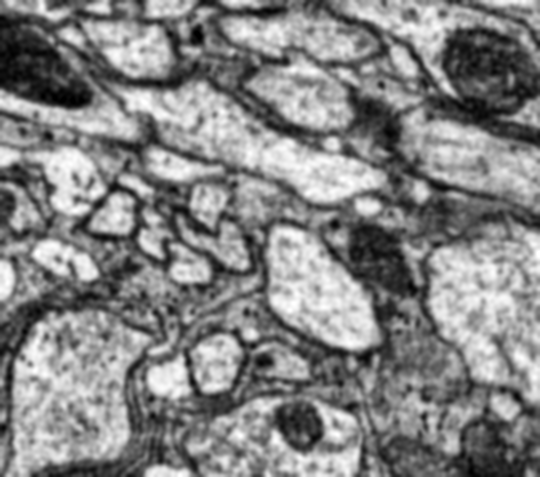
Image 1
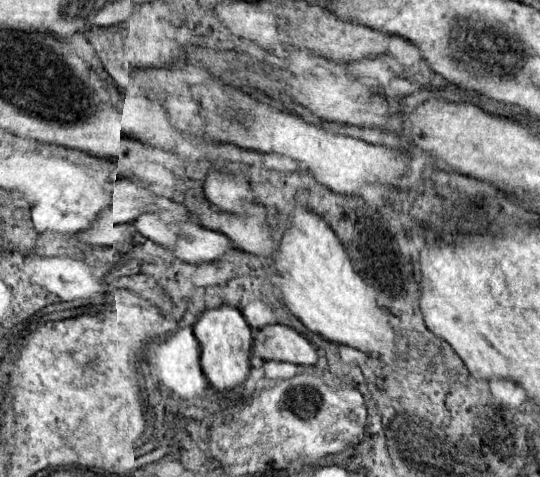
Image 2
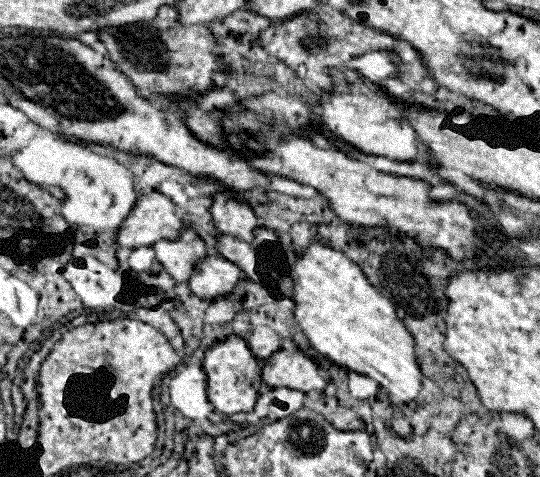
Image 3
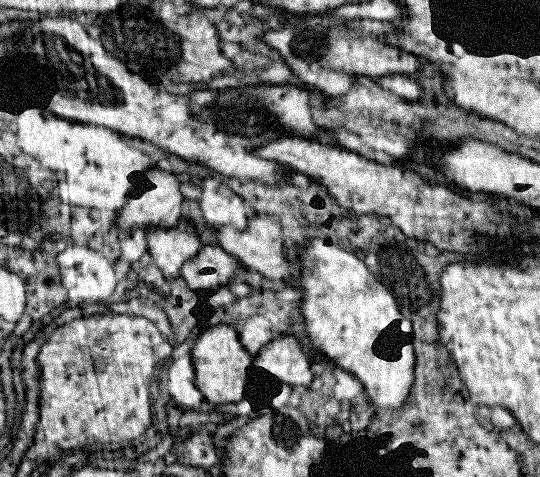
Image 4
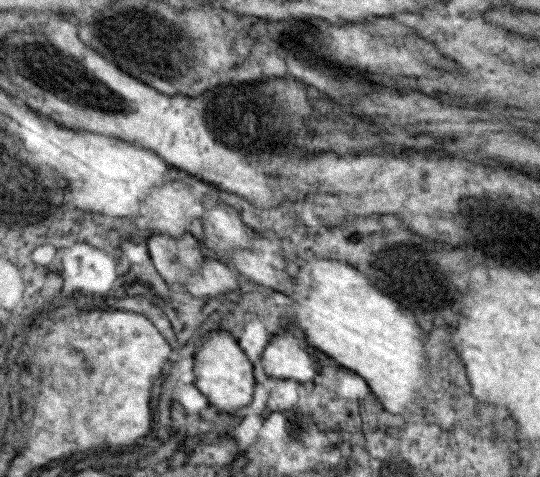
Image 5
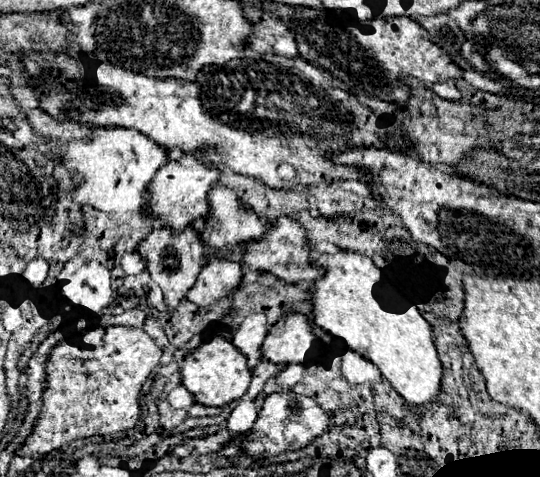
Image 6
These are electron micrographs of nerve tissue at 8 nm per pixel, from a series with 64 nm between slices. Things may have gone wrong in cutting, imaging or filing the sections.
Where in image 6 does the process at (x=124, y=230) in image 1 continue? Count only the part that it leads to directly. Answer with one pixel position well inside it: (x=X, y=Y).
(x=180, y=192)

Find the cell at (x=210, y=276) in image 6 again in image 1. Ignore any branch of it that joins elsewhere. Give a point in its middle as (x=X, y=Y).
(x=190, y=268)

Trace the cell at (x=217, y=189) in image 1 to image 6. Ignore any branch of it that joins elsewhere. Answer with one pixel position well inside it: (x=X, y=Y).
(x=228, y=224)

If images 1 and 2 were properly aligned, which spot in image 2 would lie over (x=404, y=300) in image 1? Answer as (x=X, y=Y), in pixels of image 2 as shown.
(x=397, y=302)

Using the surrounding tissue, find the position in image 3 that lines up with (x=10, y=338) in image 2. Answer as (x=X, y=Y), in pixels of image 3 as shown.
(x=31, y=343)

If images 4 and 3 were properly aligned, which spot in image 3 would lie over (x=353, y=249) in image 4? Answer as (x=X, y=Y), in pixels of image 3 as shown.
(x=361, y=262)

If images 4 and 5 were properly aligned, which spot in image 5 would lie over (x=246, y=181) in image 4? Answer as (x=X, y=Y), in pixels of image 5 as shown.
(x=244, y=197)

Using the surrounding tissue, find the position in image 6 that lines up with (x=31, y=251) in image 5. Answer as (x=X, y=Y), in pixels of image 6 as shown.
(x=24, y=268)

